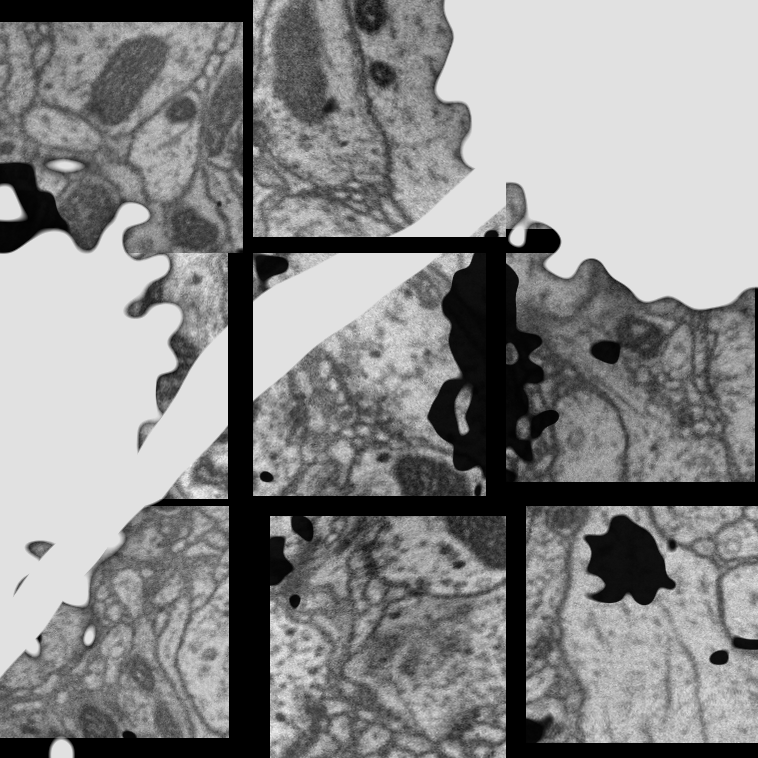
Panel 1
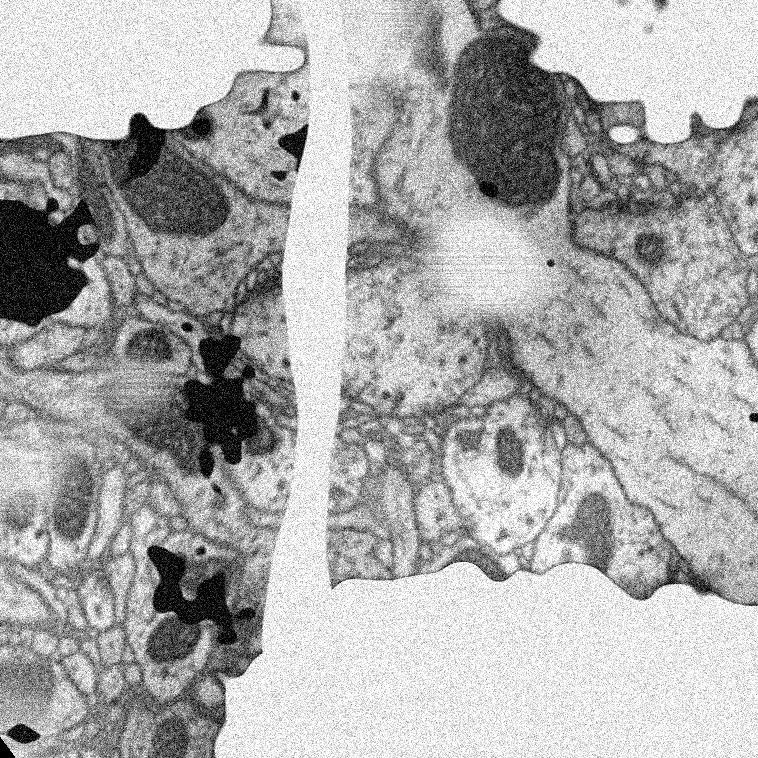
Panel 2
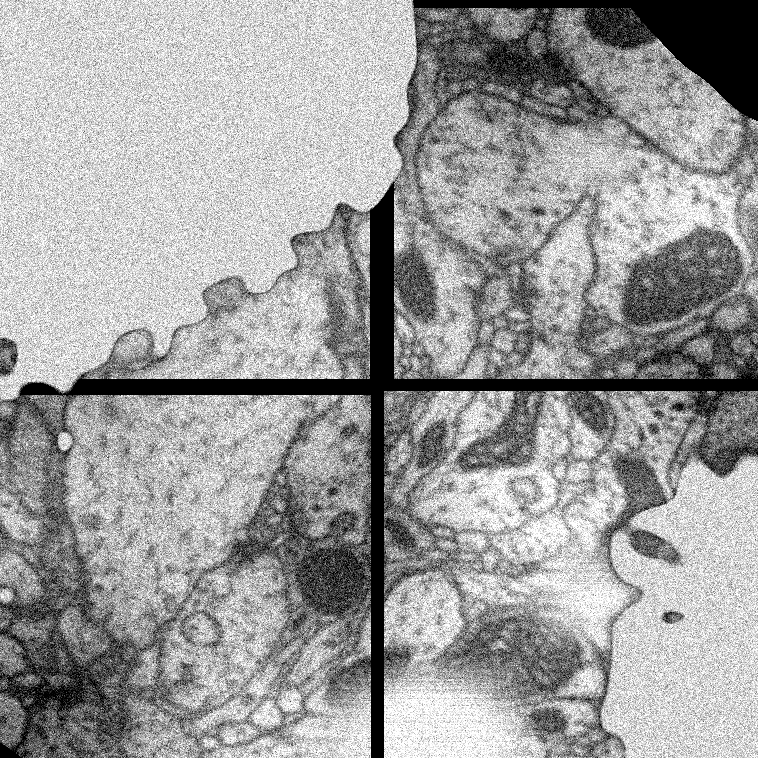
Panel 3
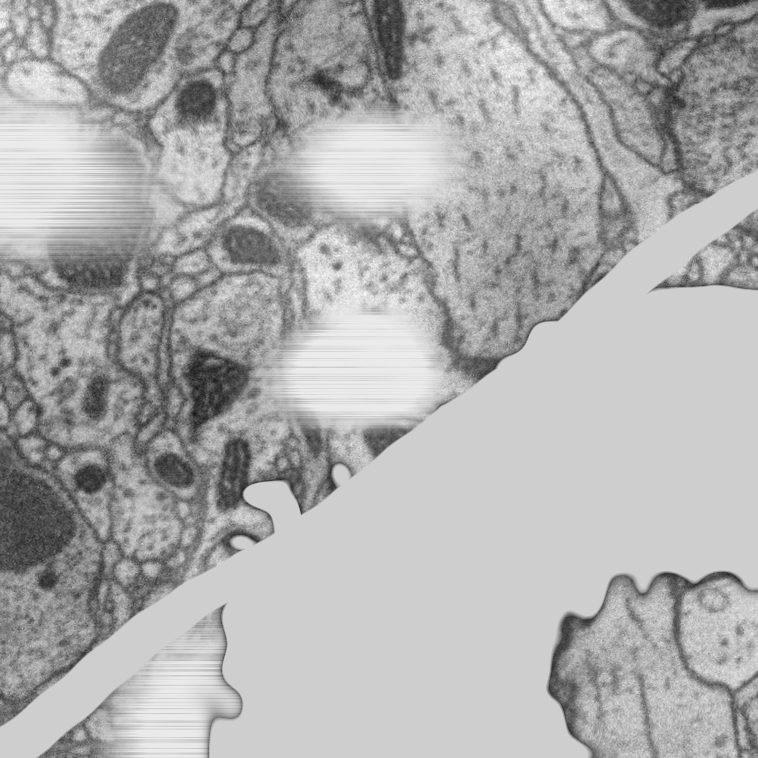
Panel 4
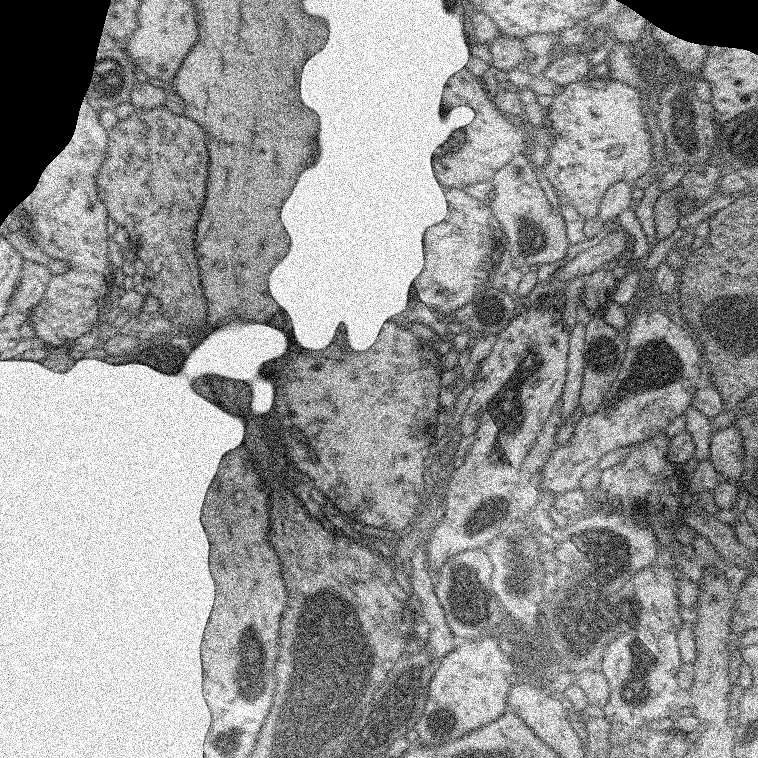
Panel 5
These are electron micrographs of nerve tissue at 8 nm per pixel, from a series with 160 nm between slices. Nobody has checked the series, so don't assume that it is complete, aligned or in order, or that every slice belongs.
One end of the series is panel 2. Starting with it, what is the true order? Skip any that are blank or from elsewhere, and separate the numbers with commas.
2, 5, 1, 4, 3

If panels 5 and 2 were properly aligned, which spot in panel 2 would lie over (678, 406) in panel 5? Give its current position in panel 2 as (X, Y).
(136, 638)

